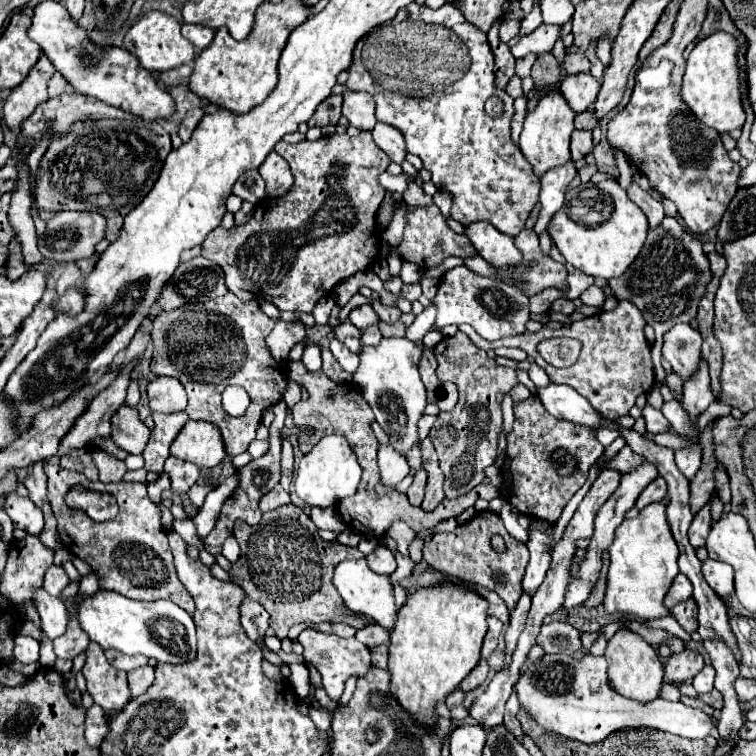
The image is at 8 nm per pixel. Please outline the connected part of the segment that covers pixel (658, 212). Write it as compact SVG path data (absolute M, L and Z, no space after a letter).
M635 182L629 184L627 194L629 194L629 198L631 198L637 206L641 206L641 210L645 212L645 216L649 218L649 228L659 226L659 222L661 222L663 216L665 216L661 202L655 200L649 192L645 192L645 190L641 190L639 186L635 186Z

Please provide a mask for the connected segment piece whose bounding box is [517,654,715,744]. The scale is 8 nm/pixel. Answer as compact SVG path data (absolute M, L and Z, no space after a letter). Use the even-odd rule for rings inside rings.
M547 654L541 660L535 662L535 668L525 672L519 682L517 682L517 694L519 694L519 702L521 706L535 718L535 722L539 722L539 726L553 730L557 734L563 734L571 740L583 742L583 744L597 744L603 738L607 738L611 732L615 730L623 730L623 728L657 728L663 732L671 732L683 738L707 738L709 730L715 728L715 716L699 710L699 708L689 708L681 702L667 702L661 698L655 698L651 702L631 702L627 698L619 698L619 694L615 694L609 686L607 686L607 662L603 656L595 658L595 656L585 656L583 660L573 660L567 654Z

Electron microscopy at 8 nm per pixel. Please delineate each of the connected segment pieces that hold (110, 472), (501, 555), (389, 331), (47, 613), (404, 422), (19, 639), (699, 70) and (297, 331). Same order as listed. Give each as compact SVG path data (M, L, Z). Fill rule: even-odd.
M93 448L91 454L93 454L93 460L99 468L99 480L101 482L121 482L121 478L127 472L125 462L121 462L121 460L117 460L117 458L113 458L107 452L97 450L97 448Z
M479 512L473 516L471 522L457 526L453 532L435 534L429 544L423 546L425 562L441 572L447 572L451 576L457 576L467 582L477 582L493 592L497 592L509 610L515 608L519 596L521 596L521 578L525 574L525 566L529 562L529 550L525 544L517 542L509 536L505 530L501 518L495 512ZM501 534L507 544L507 552L495 552L491 548L491 536Z
M399 320L397 324L385 324L385 322L379 322L379 330L383 336L405 336L407 334L407 326Z
M39 590L39 594L35 594L35 598L33 598L33 604L39 610L41 626L51 640L65 634L69 614L67 614L67 606L61 598L55 598L55 596L47 594L45 590Z
M381 338L379 346L363 346L359 352L361 364L353 374L353 382L375 412L375 420L389 434L391 446L405 454L417 442L417 420L427 404L427 390L419 378L419 358L423 346L407 338Z
M15 636L15 648L13 654L19 662L31 664L39 660L39 642L31 636Z
M713 32L697 42L687 58L687 70L683 74L681 98L689 110L709 128L719 134L737 130L745 122L745 110L741 106L741 80L737 66L737 40L727 32Z
M279 320L271 334L267 336L267 350L271 350L273 358L279 358L281 362L289 360L291 348L305 338L305 326L303 322L285 322Z

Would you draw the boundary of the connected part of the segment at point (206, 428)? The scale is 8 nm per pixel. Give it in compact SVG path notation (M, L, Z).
M189 420L171 444L171 456L189 460L201 470L215 468L225 458L225 446L219 428L205 420Z

